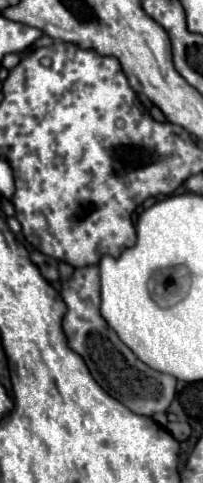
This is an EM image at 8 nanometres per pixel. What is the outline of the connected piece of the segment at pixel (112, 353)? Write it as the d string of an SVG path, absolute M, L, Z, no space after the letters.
M87 266L75 270L75 274L61 284L61 296L67 304L67 314L63 320L63 330L69 340L69 348L83 356L87 368L91 370L91 376L97 380L97 384L111 394L115 400L125 404L135 414L153 416L157 412L167 412L173 396L175 396L175 384L177 380L169 374L157 372L143 364L121 340L119 336L109 328L109 324L99 314L99 268Z

